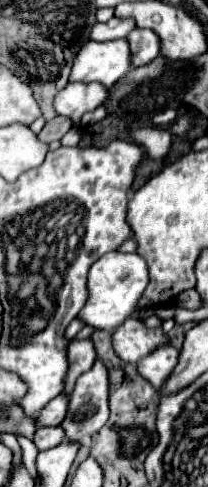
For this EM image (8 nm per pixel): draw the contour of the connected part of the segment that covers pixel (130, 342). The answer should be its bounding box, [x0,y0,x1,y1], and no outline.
[113,319,171,363]

